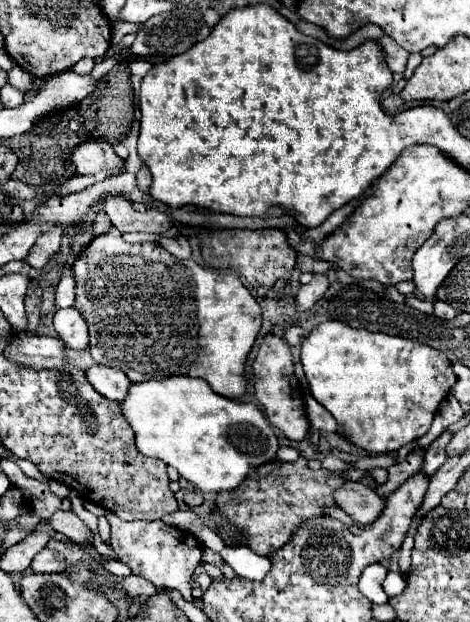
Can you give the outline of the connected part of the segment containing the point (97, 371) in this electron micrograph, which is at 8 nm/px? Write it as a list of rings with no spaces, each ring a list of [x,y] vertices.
[[[94,365],[86,369],[86,379],[102,397],[112,401],[122,401],[128,393],[128,387],[132,385],[120,369],[110,369],[104,365]]]

